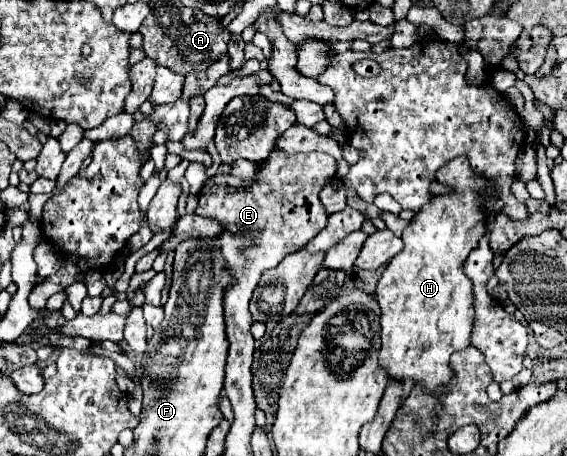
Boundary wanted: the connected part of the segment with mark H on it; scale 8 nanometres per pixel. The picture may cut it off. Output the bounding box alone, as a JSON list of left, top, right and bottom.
[376,157,498,391]

